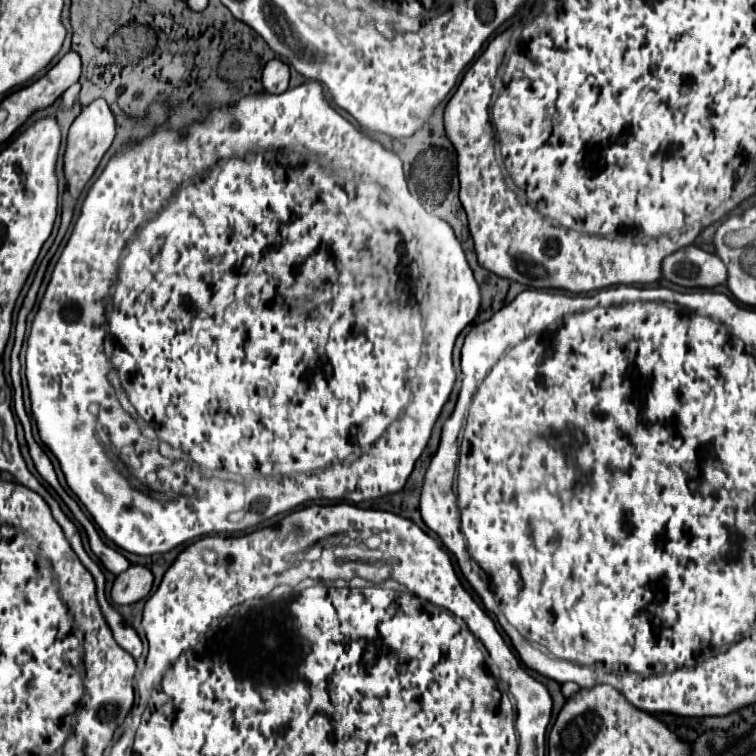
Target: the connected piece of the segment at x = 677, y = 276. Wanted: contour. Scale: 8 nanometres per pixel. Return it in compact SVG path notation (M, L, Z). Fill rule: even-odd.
M698 246L670 254L662 266L662 276L684 288L714 288L726 282L726 264Z

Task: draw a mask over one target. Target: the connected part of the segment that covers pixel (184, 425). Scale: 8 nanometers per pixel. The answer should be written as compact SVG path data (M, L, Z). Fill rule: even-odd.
M306 78L302 86L286 90L284 94L276 96L266 92L244 96L230 108L214 110L204 124L192 124L186 136L176 130L164 130L146 136L140 142L130 142L108 162L100 178L92 184L82 204L80 218L74 224L70 242L52 272L52 280L32 322L26 350L26 380L32 414L42 442L58 458L72 492L86 506L106 538L116 546L140 556L164 554L178 544L200 536L256 528L264 520L274 518L280 512L290 512L304 502L374 500L398 492L406 484L414 462L426 448L432 426L452 392L456 380L453 348L458 332L478 314L480 288L451 226L420 206L408 184L404 162L394 152L394 140L404 138L366 132L354 116L334 102L332 92L324 84ZM396 242L402 250L407 249L412 260L410 278L416 304L406 300L404 286L396 272L396 266L400 264L392 250ZM370 276L382 276L382 304L374 300L376 280ZM110 284L114 286L114 298L112 310L108 312L106 335L104 302L112 288ZM434 286L440 286L440 290L446 288L448 292L442 290L436 294Z

